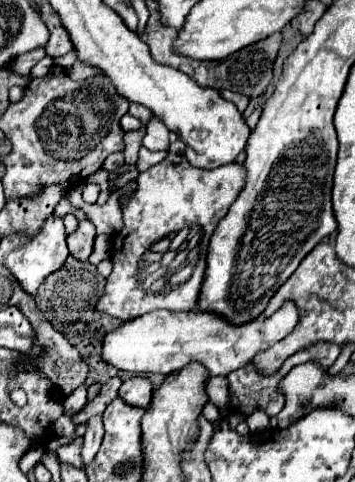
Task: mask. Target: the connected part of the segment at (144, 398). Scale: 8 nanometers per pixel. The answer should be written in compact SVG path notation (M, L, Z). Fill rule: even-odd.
M130 377L122 383L122 387L118 391L118 397L132 407L146 409L150 405L152 391L154 391L154 387L146 377Z

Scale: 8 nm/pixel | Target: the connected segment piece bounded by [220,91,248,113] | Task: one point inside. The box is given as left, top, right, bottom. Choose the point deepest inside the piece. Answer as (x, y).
(241, 101)

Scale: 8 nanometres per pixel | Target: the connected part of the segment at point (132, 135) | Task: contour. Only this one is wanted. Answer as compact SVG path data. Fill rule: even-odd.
M142 126L136 131L125 132L123 140L125 143L124 159L125 164L135 165L138 160L138 151L142 145L142 139L146 133L146 128Z

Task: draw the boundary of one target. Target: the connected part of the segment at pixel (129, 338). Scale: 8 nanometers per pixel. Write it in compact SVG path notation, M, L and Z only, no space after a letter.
M284 303L284 307L280 311L276 311L270 319L258 317L254 323L246 323L246 327L230 327L230 325L226 325L226 319L216 319L216 315L202 313L202 311L188 311L188 313L178 313L178 315L174 315L170 311L152 311L142 317L124 321L120 327L108 331L102 339L102 359L120 371L136 373L136 375L138 373L170 375L172 371L180 371L182 367L186 367L192 361L204 363L212 377L228 375L228 373L240 369L242 365L250 363L252 355L262 351L262 347L272 347L274 343L284 339L294 329L296 323L298 323L298 311L294 311L294 303Z

